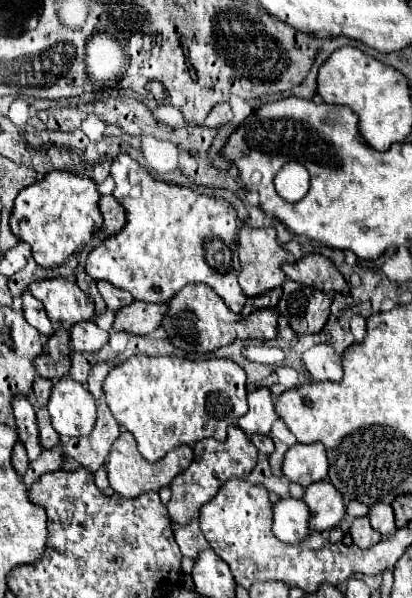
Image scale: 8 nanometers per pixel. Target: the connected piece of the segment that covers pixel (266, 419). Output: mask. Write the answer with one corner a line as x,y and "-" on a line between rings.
259,387
255,391
249,391
247,403
249,403
249,411
237,421
237,425
247,435
253,435
253,433
269,435
271,425
279,419
279,415
275,413
275,407
273,407
271,391
267,387

